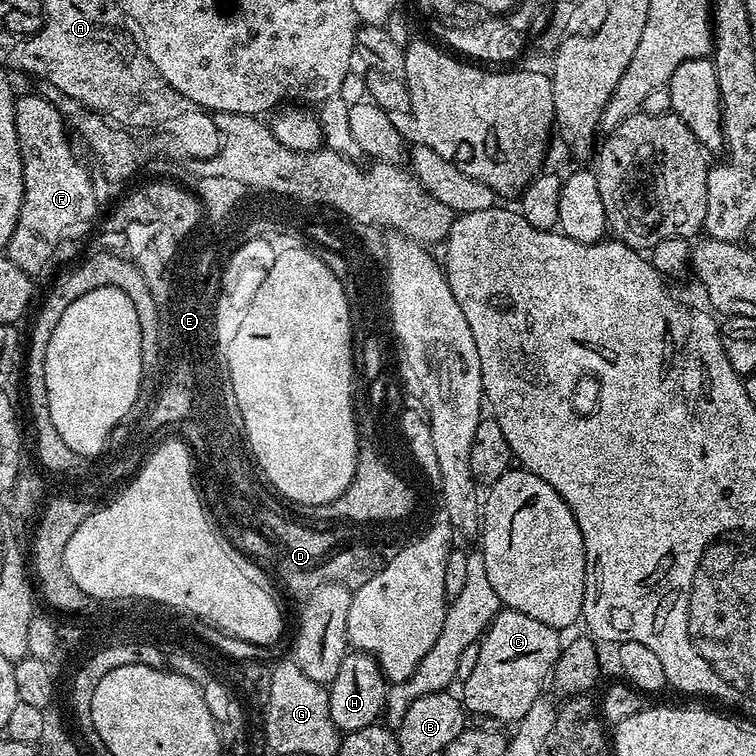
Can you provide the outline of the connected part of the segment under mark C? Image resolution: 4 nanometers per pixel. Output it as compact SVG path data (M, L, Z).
M501 607L500 611L488 624L475 649L476 661L464 680L462 703L472 716L489 715L505 722L517 722L530 709L534 700L545 691L544 683L549 683L556 659L560 657L562 647L561 633L555 628L546 626L546 622L538 622L538 618L530 618L530 614L522 614L513 608Z

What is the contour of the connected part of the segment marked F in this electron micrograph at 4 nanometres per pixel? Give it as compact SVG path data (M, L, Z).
M38 94L17 95L14 126L18 130L18 146L22 154L24 197L6 255L28 276L36 278L55 258L60 243L71 232L80 236L91 226L96 216L98 192L93 187L93 177L72 153L72 144L68 141L69 129L63 114L46 102L46 98Z

